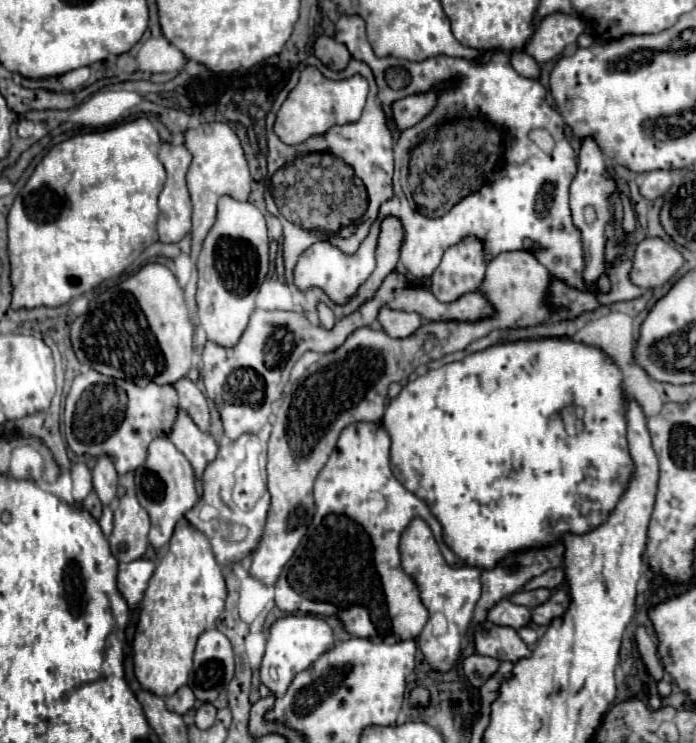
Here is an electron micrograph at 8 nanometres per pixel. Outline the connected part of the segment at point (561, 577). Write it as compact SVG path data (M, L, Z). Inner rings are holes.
M554 568L550 572L544 572L542 576L536 576L534 580L530 580L524 590L536 590L536 588L558 588L566 582L566 574L564 574L564 568Z

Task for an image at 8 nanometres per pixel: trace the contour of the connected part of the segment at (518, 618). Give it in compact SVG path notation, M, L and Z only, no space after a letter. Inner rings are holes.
M500 600L490 612L488 612L488 620L498 624L498 626L510 626L514 630L520 630L524 626L530 624L532 618L532 610L526 606L518 606L512 604L510 600Z

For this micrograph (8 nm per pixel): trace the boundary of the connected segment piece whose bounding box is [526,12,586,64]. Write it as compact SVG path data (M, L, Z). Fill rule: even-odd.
M562 12L548 14L542 18L534 36L526 44L526 52L540 64L554 60L566 46L576 42L584 28L586 24L576 16L568 16Z

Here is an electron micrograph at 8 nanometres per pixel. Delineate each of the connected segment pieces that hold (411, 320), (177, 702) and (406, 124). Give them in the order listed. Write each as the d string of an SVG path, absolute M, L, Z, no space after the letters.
M382 308L380 322L382 322L384 330L394 338L406 338L420 328L420 316L418 314L394 312L390 308Z
M182 686L176 694L166 698L166 706L176 714L186 714L188 710L192 710L194 702L196 702L196 698L188 686Z
M436 90L396 100L392 104L392 120L398 130L406 130L418 124L430 112L430 108L434 108L434 104L436 104Z

